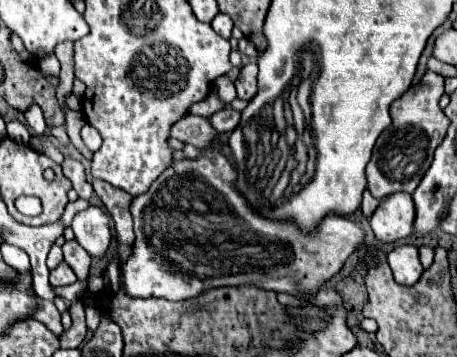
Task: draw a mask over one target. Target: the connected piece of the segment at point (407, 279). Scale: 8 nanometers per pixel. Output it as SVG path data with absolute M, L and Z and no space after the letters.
M399 245L387 255L387 259L395 281L401 285L415 285L423 275L419 251L415 245Z

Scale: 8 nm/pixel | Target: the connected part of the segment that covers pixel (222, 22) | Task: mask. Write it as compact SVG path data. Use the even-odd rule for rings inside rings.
M219 13L213 21L211 21L211 27L225 39L231 37L231 29L233 29L233 23L231 23L231 17L227 17L225 13Z

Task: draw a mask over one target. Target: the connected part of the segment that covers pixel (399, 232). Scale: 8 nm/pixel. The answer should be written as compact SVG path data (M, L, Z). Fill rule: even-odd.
M393 193L373 213L369 219L375 237L381 243L393 243L413 235L415 205L409 193Z

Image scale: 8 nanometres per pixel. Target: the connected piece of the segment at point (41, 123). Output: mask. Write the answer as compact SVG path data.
M37 105L31 107L29 111L25 111L25 123L35 135L43 135L47 131L47 125L45 125L45 119L43 119L43 111Z

